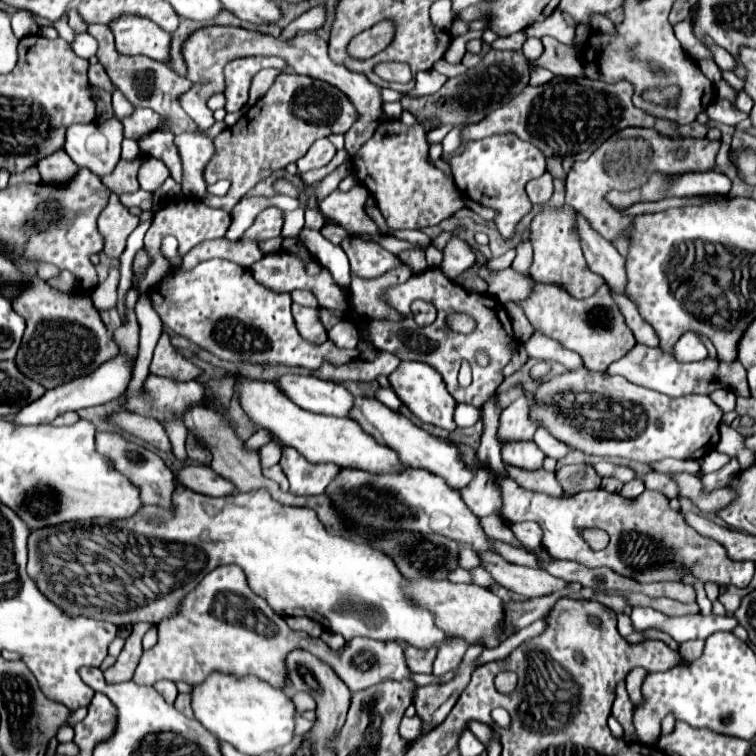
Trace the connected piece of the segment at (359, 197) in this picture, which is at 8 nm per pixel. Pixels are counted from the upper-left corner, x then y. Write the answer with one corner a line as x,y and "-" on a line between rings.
358,183
348,193
334,191
330,193
322,203
322,213
336,221
342,229
346,229
350,235
370,235
370,237
384,237
380,227
376,227
374,219
368,219
368,213
364,209
364,201
370,197
370,191

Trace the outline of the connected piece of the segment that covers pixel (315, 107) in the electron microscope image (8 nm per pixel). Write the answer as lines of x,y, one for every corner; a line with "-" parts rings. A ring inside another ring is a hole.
282,73
276,77
274,85
260,97
248,113
244,113
236,125
226,127
216,139
216,155
204,169
204,179
208,185
218,179
228,179
230,191
224,196
207,193
203,202
212,208
232,211
235,205
262,179
270,177
274,171
284,169
288,163
298,161
310,149
310,145
332,133
346,133
352,123
360,119
352,101
330,83
310,79
308,75
-
300,117
310,117
300,119

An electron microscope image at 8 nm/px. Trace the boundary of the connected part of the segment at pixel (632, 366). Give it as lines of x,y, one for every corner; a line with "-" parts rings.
646,345
632,347
622,359
614,361
606,369
606,373
608,375
622,375
624,379
628,379
634,385
654,389
654,391
664,393
668,397
682,397
682,395
690,395
690,393
710,395
714,389
730,389
736,395
744,395
744,397
750,395
748,383
746,383
746,371
738,361
734,361
732,365
726,365
718,359
716,361
704,359
704,361
696,361
696,363
680,363
672,355
662,353
656,347
654,349
646,347

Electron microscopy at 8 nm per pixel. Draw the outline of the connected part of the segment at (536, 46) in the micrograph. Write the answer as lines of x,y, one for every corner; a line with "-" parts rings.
526,39
522,51
524,51
524,55
526,55
528,59
538,59
538,57
542,55
544,47
542,47
542,41
540,41
540,39

